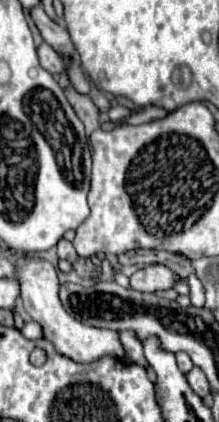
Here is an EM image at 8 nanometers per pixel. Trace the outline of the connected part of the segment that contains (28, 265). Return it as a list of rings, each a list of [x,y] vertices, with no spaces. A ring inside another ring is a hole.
[[[19,259],[17,261],[17,277],[21,281],[21,299],[25,311],[37,321],[43,329],[43,337],[53,343],[57,353],[77,361],[77,363],[93,363],[101,357],[123,359],[125,349],[119,339],[119,333],[113,329],[93,329],[89,325],[81,325],[81,321],[69,317],[59,301],[59,279],[57,271],[51,263],[41,259]]]

